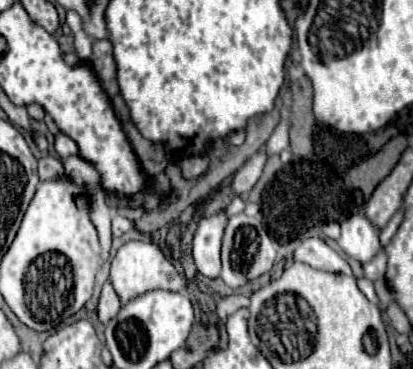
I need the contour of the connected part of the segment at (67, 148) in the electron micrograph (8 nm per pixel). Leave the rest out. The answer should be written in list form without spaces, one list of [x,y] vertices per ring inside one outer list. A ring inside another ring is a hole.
[[[56,133],[56,135],[54,135],[54,147],[56,147],[56,153],[58,153],[60,157],[78,155],[76,143],[74,143],[70,137],[66,137],[64,133]]]

